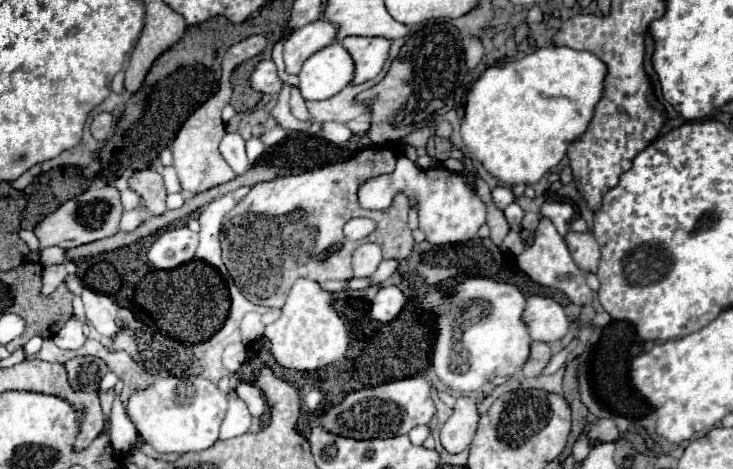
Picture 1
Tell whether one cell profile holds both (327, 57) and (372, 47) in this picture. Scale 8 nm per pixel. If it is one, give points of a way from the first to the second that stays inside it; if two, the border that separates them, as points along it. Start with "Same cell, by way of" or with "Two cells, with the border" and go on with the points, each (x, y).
Two cells, with the border (340, 41), (340, 44), (348, 50), (348, 54), (354, 60), (354, 77), (350, 85)

